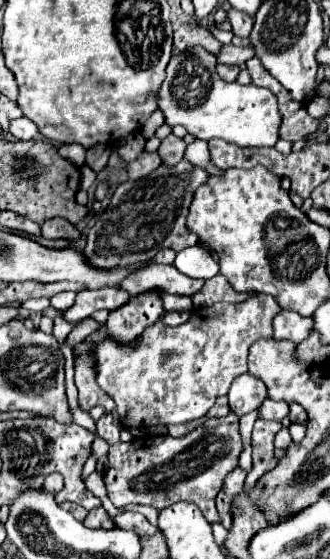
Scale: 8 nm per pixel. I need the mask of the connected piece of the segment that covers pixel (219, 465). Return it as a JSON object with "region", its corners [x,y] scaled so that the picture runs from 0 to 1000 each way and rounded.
{"region":[[[703,737],[679,748],[630,748],[552,784],[418,780],[394,791],[358,791],[327,809],[327,841],[315,844],[321,884],[358,909],[412,898],[491,912],[527,898],[576,894],[600,902],[636,937],[667,937],[655,887],[685,852],[721,834],[733,805],[739,791],[721,769],[721,744]]]}

